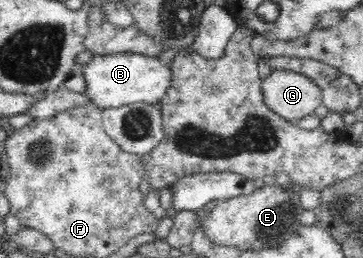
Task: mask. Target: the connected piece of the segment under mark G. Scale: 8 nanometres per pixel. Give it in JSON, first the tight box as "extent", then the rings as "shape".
{"extent":[262,70,323,122],"shape":[[[273,70],[262,84],[265,104],[291,122],[323,105],[323,91],[311,78],[292,70]]]}

